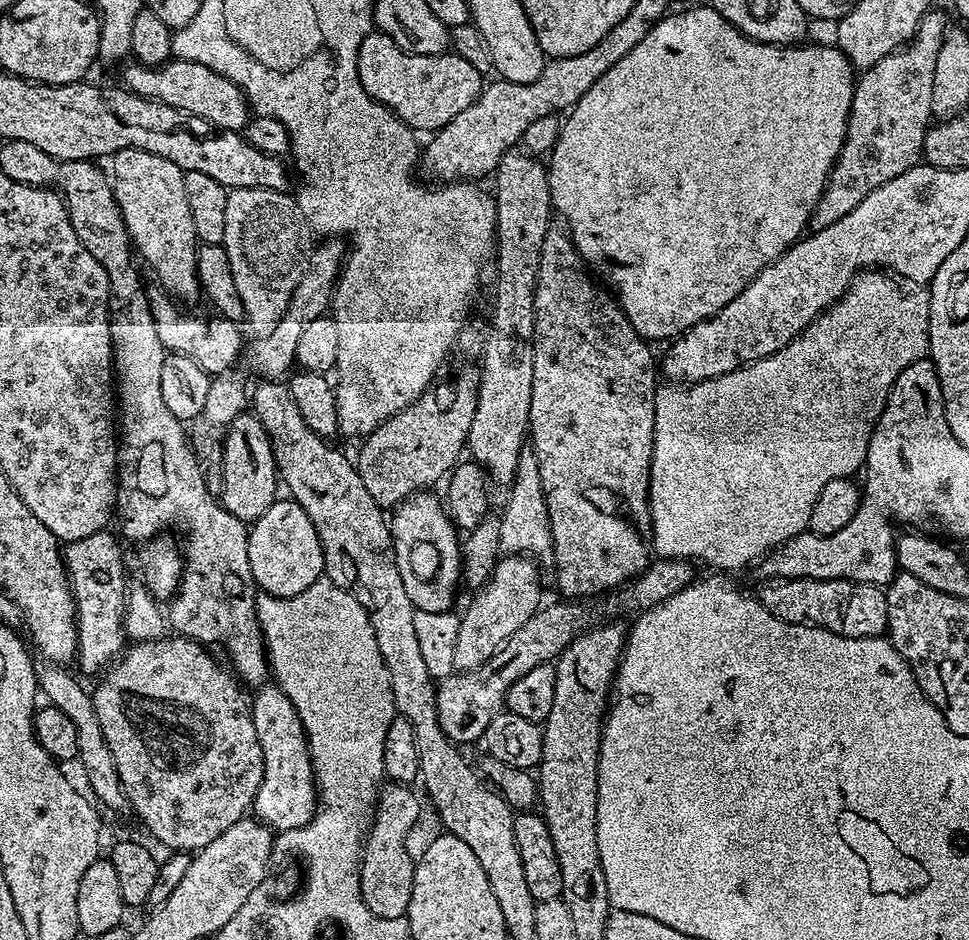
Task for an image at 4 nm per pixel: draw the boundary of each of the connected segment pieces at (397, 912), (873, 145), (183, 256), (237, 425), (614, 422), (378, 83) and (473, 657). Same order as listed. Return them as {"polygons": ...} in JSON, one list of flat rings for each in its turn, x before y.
{"polygons":[[[386,798,382,808,384,812,372,836,368,860,364,868,364,872,370,874,370,892,367,892,367,898,370,906,374,906,374,910,388,912,388,919,401,919,408,911,415,872,415,864,408,864,414,856,406,846,406,834,408,828,421,819,422,814,416,810,417,806,412,800,406,800,400,804]],[[929,10,903,48,894,49,886,54,886,58,859,73,852,95,848,134,840,157,832,167,828,185,812,212,810,224,813,229,838,222,838,218,850,214,850,210,854,210,854,206,858,206,866,194,878,190,890,182,890,178,898,178,898,174,906,174,906,170,921,163,923,156,920,155,926,152,924,139,933,119,934,68,949,32,947,14]],[[134,148,117,152,111,157,110,163,110,180,116,195,116,205,135,249,140,250,166,283,176,288,195,285,198,280,198,241,194,218,190,218,190,206,186,206,184,169,158,154]],[[241,410,229,422,224,434,218,499,227,512,234,514,234,518,254,522,262,514,266,514,266,510,270,510,270,506,278,498,276,484,278,488,278,469,268,431,264,429,259,416,251,411]],[[549,226,546,230,546,238,542,238,542,254,538,262,538,278,536,279,536,289,534,290,534,338,532,339,532,349,534,350,534,382,532,383,532,397,530,398,530,414,528,415,528,423,530,425,530,446,536,453,536,461,538,462,538,474,542,482,542,490,544,491,544,501,548,507,548,525,550,527,550,544,556,547,556,580,560,583,560,588,565,592,565,597,576,598,572,596,592,596,595,592,607,593,609,590,617,589,625,582,631,581,640,575,650,563,650,513,647,503,648,488,648,467,652,460,652,434,656,425,656,390,658,387,658,379,656,380,656,370,658,374,658,360,652,357,653,345,644,337,638,334,638,330,634,330,634,326,630,322,630,318,620,308,620,301,607,287,601,286,594,279,593,273,590,271,589,265,584,263,584,259,580,256,580,251,576,248,575,241,572,240,571,231,567,227]],[[373,30,358,50,358,78,372,100,386,105,409,126,420,130,444,128,479,98,486,84,479,70,466,57,452,55,427,56,407,52,394,42,394,38]],[[507,556,496,561,483,589,484,596,476,597,460,616,458,642,454,642,452,663,457,673,469,673,482,667,515,632,522,630,524,623,541,607,540,584,536,581,535,566,528,560,515,560]]]}

